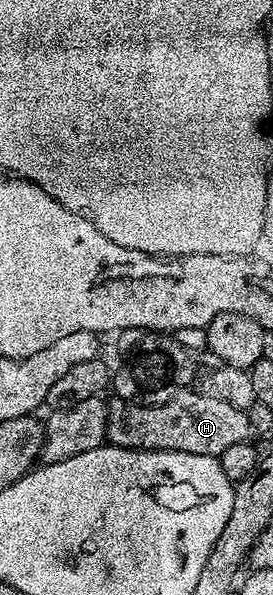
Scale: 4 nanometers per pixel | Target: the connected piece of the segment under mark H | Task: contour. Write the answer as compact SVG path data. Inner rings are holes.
M178 388L164 404L141 406L111 397L106 402L107 430L105 441L125 450L168 450L172 454L199 454L217 458L232 444L249 442L252 433L247 411L216 400L216 396L198 394L189 388Z

